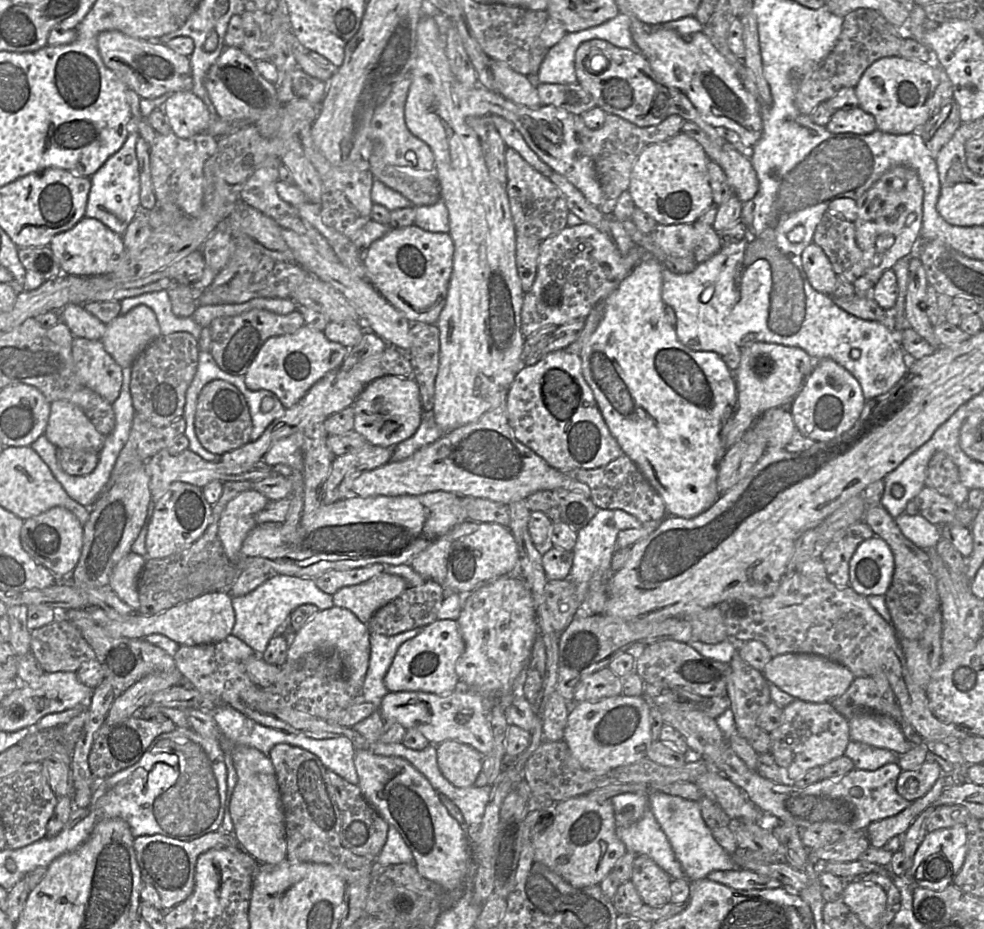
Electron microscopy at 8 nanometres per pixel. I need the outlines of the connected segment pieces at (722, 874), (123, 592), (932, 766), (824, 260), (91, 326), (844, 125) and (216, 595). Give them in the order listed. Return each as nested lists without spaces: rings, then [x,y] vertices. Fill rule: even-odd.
[[[746,869],[710,872],[706,879],[737,890],[762,890],[783,887],[780,881]]]
[[[130,551],[118,562],[110,576],[110,587],[135,611],[139,608],[138,581],[146,561],[146,557]]]
[[[925,761],[914,770],[902,770],[896,783],[897,793],[908,801],[920,799],[931,790],[941,773],[941,766],[934,761]]]
[[[814,243],[808,245],[802,253],[802,266],[816,291],[828,296],[834,294],[837,275],[821,247]]]
[[[68,304],[61,310],[63,322],[74,337],[102,340],[107,325],[86,311],[81,304]]]
[[[856,107],[834,112],[825,128],[832,133],[869,134],[877,129],[877,124],[873,115]]]
[[[219,591],[202,594],[153,616],[122,616],[112,609],[104,609],[109,617],[100,611],[93,617],[114,638],[145,638],[150,634],[161,634],[178,645],[202,645],[219,642],[231,634],[235,622],[231,598],[227,591]]]

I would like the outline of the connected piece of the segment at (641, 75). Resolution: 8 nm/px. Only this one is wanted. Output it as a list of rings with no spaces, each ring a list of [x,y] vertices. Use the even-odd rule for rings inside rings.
[[[601,39],[588,40],[581,43],[575,53],[575,73],[577,84],[592,95],[596,101],[596,107],[601,108],[607,114],[619,116],[639,127],[657,125],[671,115],[679,115],[685,121],[694,123],[704,122],[697,109],[684,93],[675,87],[665,84],[656,76],[648,60],[641,52],[633,52],[628,49],[618,48]],[[597,55],[605,56],[609,61],[609,65],[603,72],[593,74],[586,70],[584,60],[586,58],[594,58]]]

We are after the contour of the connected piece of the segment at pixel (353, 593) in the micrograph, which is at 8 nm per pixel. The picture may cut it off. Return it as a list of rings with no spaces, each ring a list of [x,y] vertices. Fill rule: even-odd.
[[[383,572],[366,582],[339,589],[333,595],[333,603],[336,607],[350,610],[367,624],[380,608],[408,587],[404,578]]]

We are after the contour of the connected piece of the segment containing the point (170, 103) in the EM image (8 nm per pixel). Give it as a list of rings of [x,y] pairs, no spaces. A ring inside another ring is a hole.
[[[191,90],[172,93],[161,107],[168,118],[171,131],[180,138],[206,132],[211,122],[208,106]]]

